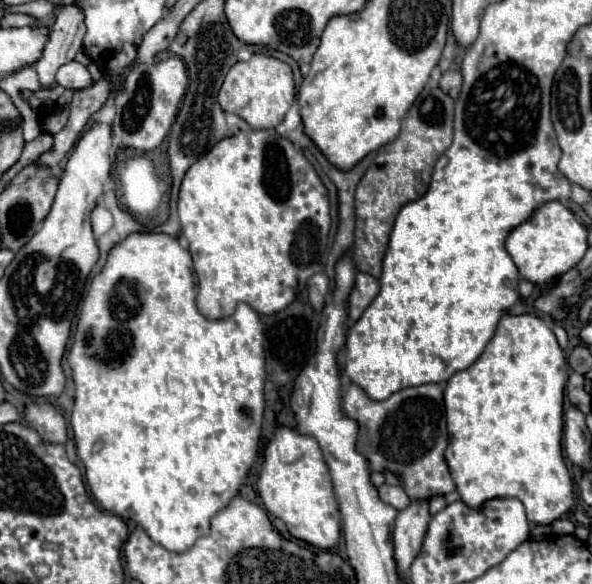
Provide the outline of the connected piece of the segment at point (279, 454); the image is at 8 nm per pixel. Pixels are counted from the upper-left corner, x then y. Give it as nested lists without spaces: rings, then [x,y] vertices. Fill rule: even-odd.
[[[278,426],[264,448],[264,464],[256,486],[266,510],[272,516],[282,518],[294,538],[326,550],[338,544],[340,510],[322,450],[312,436],[304,436],[288,426]]]

